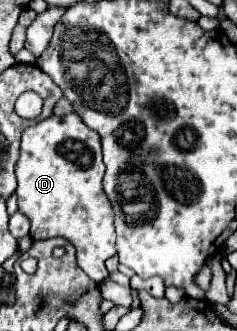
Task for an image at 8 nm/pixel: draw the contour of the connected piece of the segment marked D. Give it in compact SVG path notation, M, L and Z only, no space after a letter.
M69 113L65 117L47 117L37 125L31 125L23 131L21 137L21 155L17 161L17 203L19 211L31 221L31 237L33 239L51 239L65 237L77 249L77 261L81 269L91 275L93 281L101 283L109 271L105 269L105 261L117 253L115 249L115 229L113 229L113 209L103 191L101 179L105 173L103 155L101 155L101 139L89 129L77 113Z

